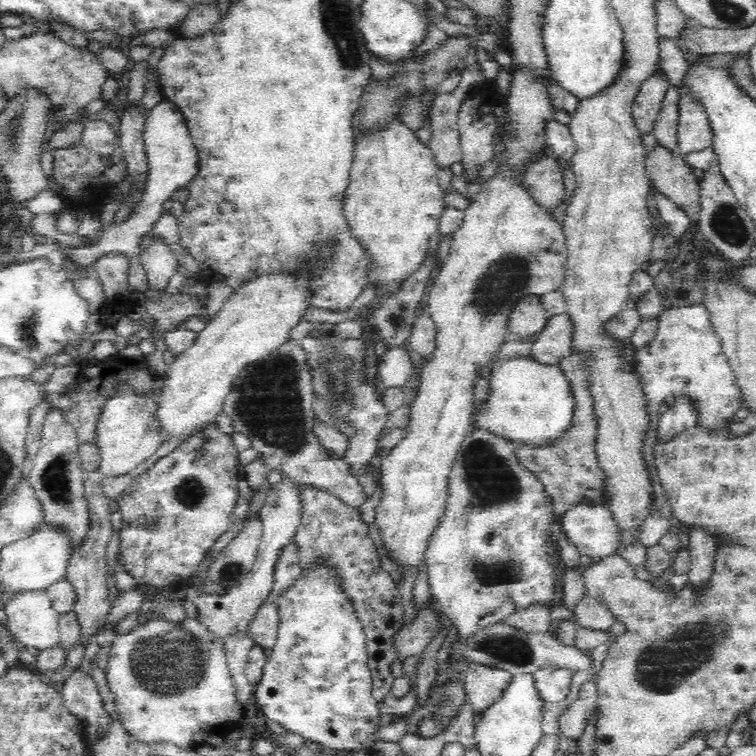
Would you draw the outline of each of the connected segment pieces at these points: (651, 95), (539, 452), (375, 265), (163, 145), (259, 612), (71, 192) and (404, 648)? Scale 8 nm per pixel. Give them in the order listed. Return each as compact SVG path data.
M664 71L660 74L650 75L639 86L638 94L631 102L631 120L633 120L639 136L653 132L663 96L669 86L670 81Z
M572 348L567 355L564 355L557 362L560 371L564 373L564 377L570 383L570 392L572 392L572 397L574 397L574 414L572 414L572 423L569 424L568 430L562 436L558 436L558 440L554 440L550 444L546 444L546 446L526 444L517 447L515 452L519 463L525 466L543 484L546 492L553 499L554 511L560 518L572 508L577 508L583 502L582 500L585 500L585 494L588 490L602 492L606 506L608 506L607 498L605 498L605 495L608 494L606 471L600 467L597 454L599 418L597 417L597 402L595 402L595 397L592 392L593 382L591 382L591 379L593 378L593 374L591 373L591 366L588 365L588 358L590 358L590 351L578 351L578 349Z
M392 120L392 124L386 126L386 130L382 132L376 132L376 134L362 134L358 136L358 139L355 140L355 149L353 150L353 161L350 168L349 179L347 180L346 190L344 191L343 196L343 218L346 218L347 230L351 232L351 236L357 240L357 243L363 250L365 250L365 256L367 256L367 265L365 266L365 277L368 283L372 284L376 288L376 299L379 302L384 301L394 294L398 294L402 290L402 284L405 280L410 278L414 272L416 272L420 265L425 261L426 252L428 252L428 242L430 242L430 236L438 230L440 215L444 212L446 208L445 201L443 200L443 188L440 186L440 183L437 181L438 166L436 164L433 152L429 149L427 145L422 143L420 139L416 136L416 132L408 130L400 121Z
M163 99L150 110L146 116L146 124L143 128L143 151L146 155L146 162L148 164L148 176L145 178L145 185L143 186L142 198L138 200L136 208L129 214L128 218L121 221L112 221L111 224L106 224L100 232L100 236L86 244L86 246L76 246L64 249L65 260L74 264L78 268L83 268L86 274L92 274L95 267L92 264L106 256L117 252L126 257L131 264L129 266L128 292L130 293L144 293L149 288L147 276L144 267L139 263L140 244L142 238L150 233L152 226L158 222L158 218L163 213L162 204L170 199L170 196L188 186L196 175L198 175L200 167L200 159L198 149L189 137L187 126L183 120L183 116L179 109L171 102Z
M266 601L251 616L247 633L258 646L272 648L276 644L278 623L277 603Z
M69 145L67 148L58 148L52 152L52 184L60 188L63 202L70 204L70 208L77 212L88 212L94 216L100 215L104 208L104 194L114 186L114 184L104 181L105 173L113 167L114 160L112 154L104 157L96 149L90 149L86 145Z
M426 604L426 609L418 610L416 622L404 625L393 638L398 660L420 657L426 646L437 636L440 630L440 619L434 610Z

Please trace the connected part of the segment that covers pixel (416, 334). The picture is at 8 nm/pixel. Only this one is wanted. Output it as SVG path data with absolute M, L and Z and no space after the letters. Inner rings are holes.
M423 307L419 316L416 316L410 338L407 340L414 352L420 356L428 358L436 348L436 336L438 327L436 321L432 319L430 311Z

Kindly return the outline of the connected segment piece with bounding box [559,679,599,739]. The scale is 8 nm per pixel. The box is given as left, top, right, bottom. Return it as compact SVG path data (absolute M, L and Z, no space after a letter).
M595 679L585 681L578 690L578 698L568 705L559 718L559 732L571 739L582 734L587 718L597 708L599 692Z

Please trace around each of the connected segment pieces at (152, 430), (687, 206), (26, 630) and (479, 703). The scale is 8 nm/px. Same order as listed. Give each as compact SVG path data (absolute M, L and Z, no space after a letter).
M123 387L105 405L97 424L97 446L101 455L99 472L108 477L132 472L168 440L157 414L156 400L136 397L128 387Z
M658 145L645 153L645 166L651 186L697 221L701 211L698 178L682 154Z
M24 589L13 592L8 598L4 598L4 614L6 614L6 628L24 646L32 646L40 652L51 647L59 640L59 612L52 607L50 595L47 589Z
M478 663L469 664L465 670L464 689L474 712L481 714L494 704L510 686L514 675L503 668Z

